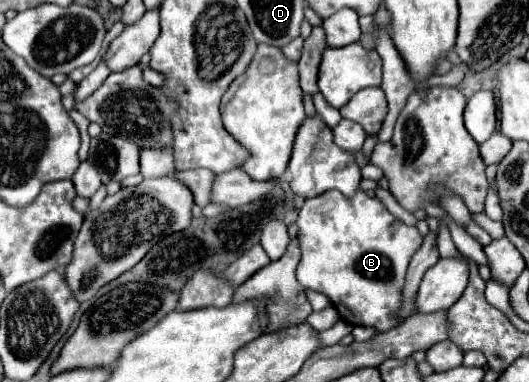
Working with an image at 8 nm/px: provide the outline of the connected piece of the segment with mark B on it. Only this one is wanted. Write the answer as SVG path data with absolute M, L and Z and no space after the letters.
M359 190L353 198L343 196L341 192L323 192L323 196L315 196L305 200L297 218L299 226L299 248L301 262L297 266L297 278L305 288L325 294L333 308L339 312L341 320L353 326L375 326L379 332L391 330L397 326L393 314L401 306L401 288L405 280L405 272L411 256L419 250L423 236L417 228L403 224L397 220L379 198L369 198L363 190Z

